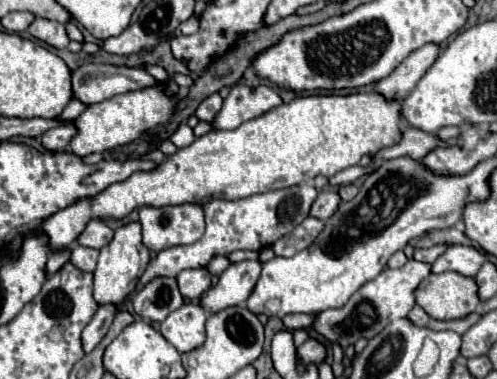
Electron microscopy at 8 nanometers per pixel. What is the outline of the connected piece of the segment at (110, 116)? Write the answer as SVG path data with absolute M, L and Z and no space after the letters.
M136 90L92 104L76 120L78 134L70 140L70 150L78 156L88 156L92 152L106 152L116 146L130 144L142 132L158 124L164 124L174 114L174 106L176 106L176 98L166 98L162 90Z

